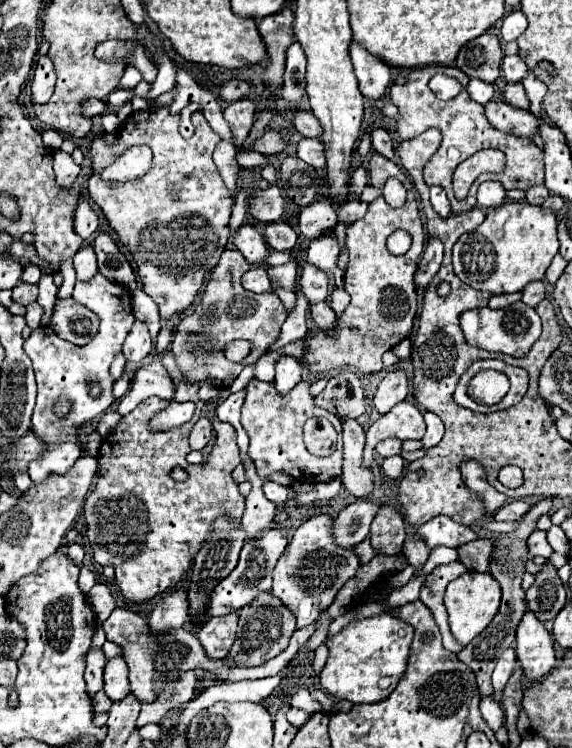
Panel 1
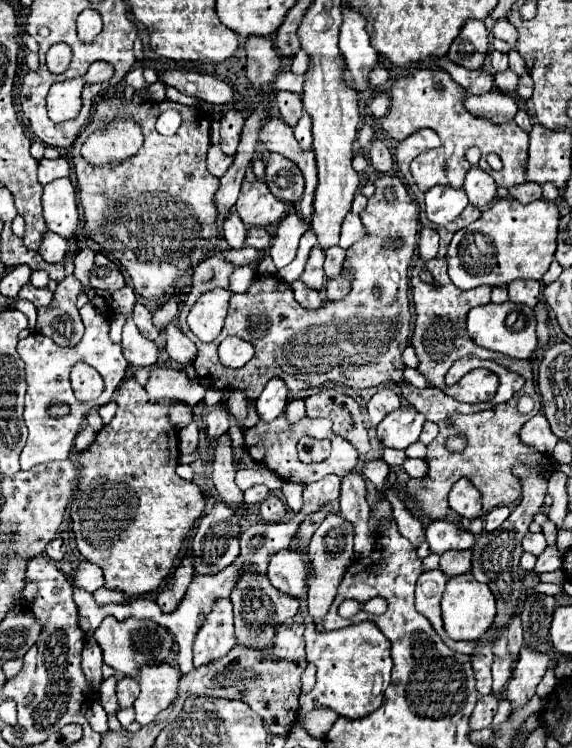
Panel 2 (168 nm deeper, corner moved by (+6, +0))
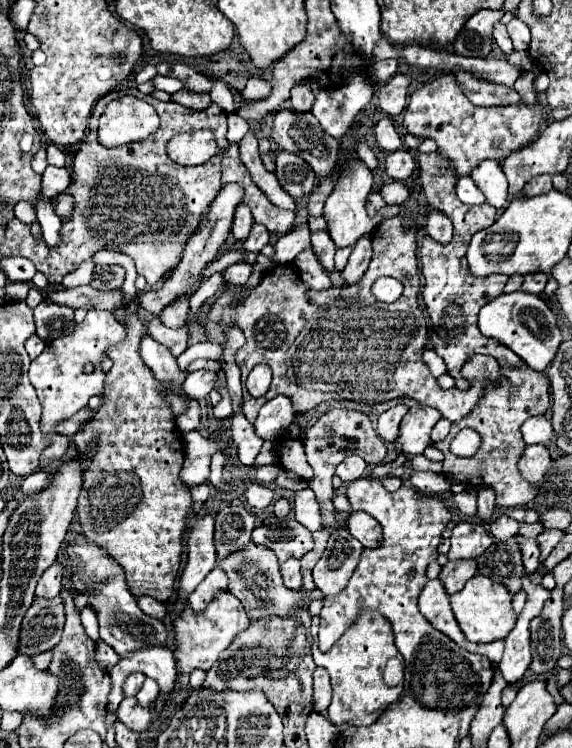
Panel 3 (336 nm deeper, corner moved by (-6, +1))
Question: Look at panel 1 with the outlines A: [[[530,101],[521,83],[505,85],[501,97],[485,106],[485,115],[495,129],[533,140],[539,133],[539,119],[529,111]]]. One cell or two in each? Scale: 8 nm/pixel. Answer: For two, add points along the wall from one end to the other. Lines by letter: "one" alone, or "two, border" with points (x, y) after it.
A: two, border (501, 96), (511, 106), (528, 110)

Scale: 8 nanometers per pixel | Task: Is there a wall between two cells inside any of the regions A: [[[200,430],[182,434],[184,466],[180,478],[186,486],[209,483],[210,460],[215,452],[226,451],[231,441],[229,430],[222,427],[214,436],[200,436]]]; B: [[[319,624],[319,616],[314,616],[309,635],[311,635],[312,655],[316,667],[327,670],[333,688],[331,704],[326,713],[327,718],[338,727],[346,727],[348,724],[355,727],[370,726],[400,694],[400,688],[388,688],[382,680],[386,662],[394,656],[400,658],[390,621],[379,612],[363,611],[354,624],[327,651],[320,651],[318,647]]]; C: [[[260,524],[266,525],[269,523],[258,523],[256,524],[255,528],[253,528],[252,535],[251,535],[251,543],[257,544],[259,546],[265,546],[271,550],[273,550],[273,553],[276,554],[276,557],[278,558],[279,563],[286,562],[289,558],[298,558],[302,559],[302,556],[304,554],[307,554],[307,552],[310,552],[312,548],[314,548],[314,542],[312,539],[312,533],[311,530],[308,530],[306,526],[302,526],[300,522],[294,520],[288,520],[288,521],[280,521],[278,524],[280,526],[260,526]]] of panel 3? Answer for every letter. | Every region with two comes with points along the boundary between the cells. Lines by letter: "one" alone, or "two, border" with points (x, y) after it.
A: one
B: one
C: one

